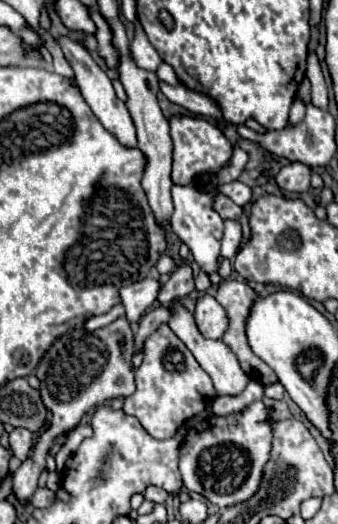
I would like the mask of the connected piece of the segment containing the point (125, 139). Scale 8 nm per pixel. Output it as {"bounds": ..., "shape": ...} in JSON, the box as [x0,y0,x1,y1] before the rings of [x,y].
{"bounds":[59,38,137,146],"shape":[[[61,38],[59,40],[59,46],[63,48],[63,54],[65,58],[69,60],[73,72],[75,72],[75,80],[81,88],[81,94],[85,98],[85,102],[89,104],[89,108],[93,110],[93,114],[101,120],[101,124],[123,144],[123,146],[137,146],[137,136],[133,134],[133,120],[129,118],[129,112],[125,108],[125,104],[115,96],[115,90],[111,86],[111,80],[107,78],[107,74],[95,64],[95,60],[91,58],[91,54],[79,44],[79,42],[73,42],[69,38]]]}

